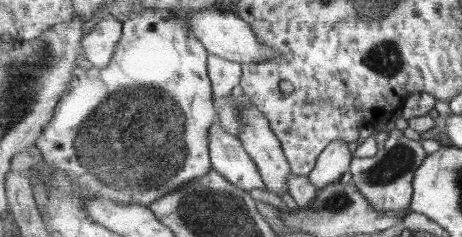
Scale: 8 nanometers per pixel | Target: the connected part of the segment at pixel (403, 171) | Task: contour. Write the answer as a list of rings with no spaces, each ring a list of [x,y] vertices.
[[[394,128],[392,135],[388,137],[385,141],[385,145],[380,147],[378,152],[373,157],[365,157],[362,159],[356,159],[356,165],[352,165],[352,177],[356,179],[356,185],[362,194],[366,195],[366,199],[370,202],[370,205],[378,212],[406,212],[406,214],[411,212],[411,205],[413,204],[413,180],[417,175],[417,171],[423,165],[423,161],[429,153],[424,151],[422,143],[408,139],[402,130]]]

